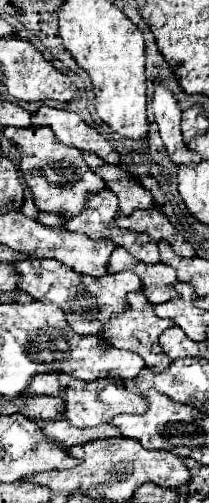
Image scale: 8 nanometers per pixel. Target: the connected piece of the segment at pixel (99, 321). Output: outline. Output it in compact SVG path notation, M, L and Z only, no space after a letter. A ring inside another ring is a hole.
M54 259L16 261L16 269L22 275L22 285L18 287L30 293L36 301L56 303L58 307L62 307L68 325L72 327L72 331L80 335L100 335L104 325L108 325L108 321L114 315L128 311L126 295L130 291L142 291L142 281L130 271L120 271L106 277L92 277L92 275L76 273L74 269Z

